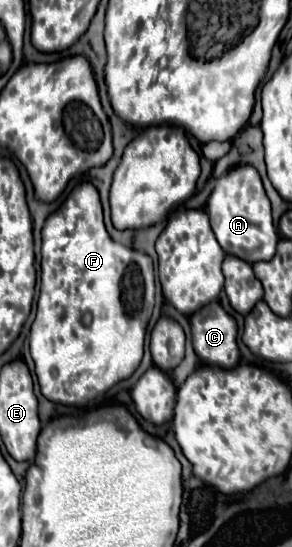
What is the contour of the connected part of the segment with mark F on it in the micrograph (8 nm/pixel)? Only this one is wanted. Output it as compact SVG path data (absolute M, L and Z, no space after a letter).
M84 183L80 187L80 191L76 191L74 195L70 195L64 203L64 207L58 213L52 213L42 229L42 287L40 287L40 297L38 297L38 311L36 311L36 319L32 323L30 329L30 353L36 365L36 377L40 383L40 391L46 399L54 401L54 403L64 403L64 405L86 405L90 399L106 393L112 385L116 385L122 379L128 379L136 367L142 361L142 349L144 349L144 331L146 325L150 321L152 315L152 307L155 305L155 276L154 265L150 255L140 253L136 249L124 247L122 243L112 241L112 237L108 235L106 227L104 227L104 219L102 219L102 209L100 209L100 197L94 185Z

